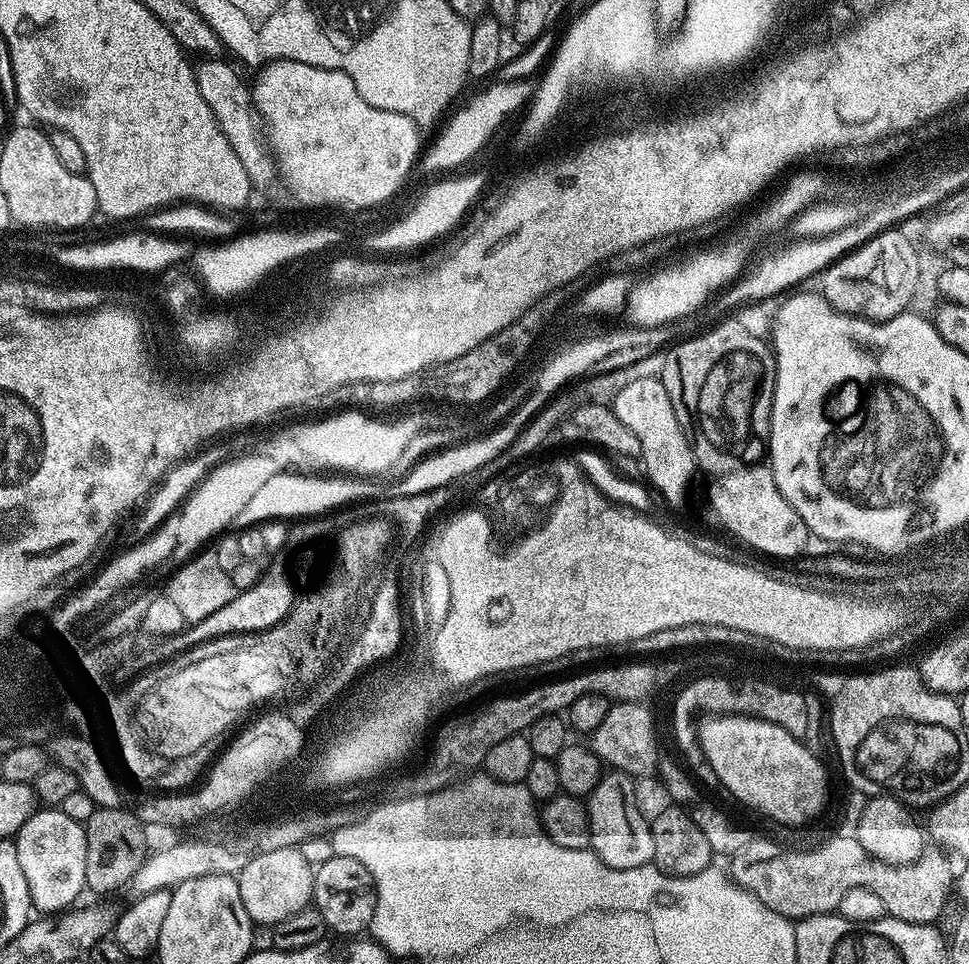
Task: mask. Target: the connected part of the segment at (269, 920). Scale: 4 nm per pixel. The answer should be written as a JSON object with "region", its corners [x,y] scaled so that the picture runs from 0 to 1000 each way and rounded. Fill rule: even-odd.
{"region":[[[309,880],[283,882],[280,886],[266,886],[248,904],[246,923],[250,927],[250,940],[258,948],[261,960],[286,960],[294,950],[308,948],[308,944],[319,941],[322,933],[324,901],[312,890]]]}

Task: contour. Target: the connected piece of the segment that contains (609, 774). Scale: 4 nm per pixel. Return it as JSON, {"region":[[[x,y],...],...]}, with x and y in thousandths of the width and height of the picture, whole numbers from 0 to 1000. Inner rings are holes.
{"region":[[[627,799],[620,804],[613,820],[605,828],[610,883],[631,900],[657,900],[673,895],[675,869],[670,848],[665,848],[656,827],[657,810],[647,801]]]}

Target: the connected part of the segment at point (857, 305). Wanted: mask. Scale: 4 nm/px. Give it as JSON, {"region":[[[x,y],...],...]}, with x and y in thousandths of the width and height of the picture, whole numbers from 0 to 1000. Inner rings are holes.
{"region":[[[913,238],[889,253],[882,260],[860,271],[850,280],[846,288],[848,289],[846,301],[861,318],[868,324],[877,324],[890,327],[897,332],[910,334],[929,328],[942,316],[940,313],[945,307],[951,288],[951,272],[938,245],[929,239],[931,238]]]}

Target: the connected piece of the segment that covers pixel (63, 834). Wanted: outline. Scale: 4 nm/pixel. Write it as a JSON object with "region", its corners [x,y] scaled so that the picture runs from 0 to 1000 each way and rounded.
{"region":[[[42,837],[17,862],[14,874],[19,886],[19,898],[27,907],[27,919],[31,923],[34,943],[41,948],[65,947],[88,924],[89,882],[88,856],[72,849],[61,837]]]}

